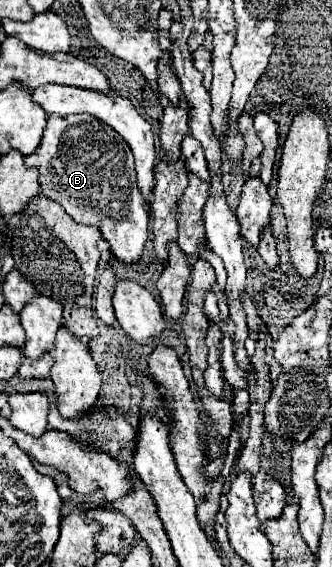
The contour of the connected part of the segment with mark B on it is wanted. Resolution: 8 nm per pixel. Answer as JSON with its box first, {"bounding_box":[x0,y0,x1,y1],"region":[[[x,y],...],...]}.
{"bounding_box":[24,114,148,262],"region":[[[52,114],[40,146],[24,162],[40,170],[44,196],[62,204],[76,222],[100,228],[116,258],[124,262],[140,260],[148,238],[148,208],[136,186],[132,150],[110,126],[90,114]]]}

